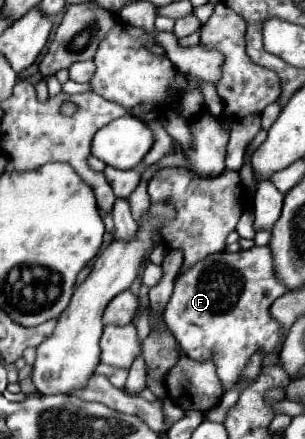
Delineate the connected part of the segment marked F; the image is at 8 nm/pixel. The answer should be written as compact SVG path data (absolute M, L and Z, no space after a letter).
M252 247L238 253L222 251L198 261L176 279L162 319L188 357L208 359L210 355L222 355L222 361L214 361L218 377L226 389L232 389L254 351L262 349L268 355L280 349L280 325L270 317L268 309L286 291L272 277L268 247Z

